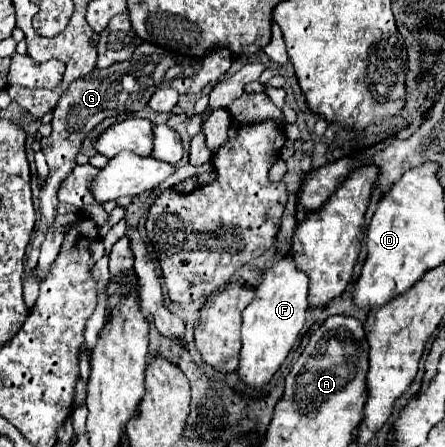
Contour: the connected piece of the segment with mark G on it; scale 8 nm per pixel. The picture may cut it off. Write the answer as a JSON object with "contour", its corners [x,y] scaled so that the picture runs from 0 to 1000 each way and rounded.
{"contour":[[[317,96],[308,114],[299,114],[299,132],[285,132],[281,141],[254,141],[254,150],[240,154],[213,154],[204,168],[182,172],[155,190],[155,199],[137,213],[119,244],[119,298],[110,306],[97,306],[92,338],[101,347],[101,360],[110,369],[110,391],[101,414],[88,427],[88,468],[92,468],[92,490],[83,494],[83,517],[79,535],[70,539],[70,557],[56,584],[61,606],[83,597],[88,579],[88,553],[101,535],[106,512],[115,508],[124,481],[128,481],[128,423],[137,405],[164,383],[169,374],[169,351],[178,347],[178,311],[200,298],[222,271],[249,257],[267,257],[263,239],[294,239],[294,248],[317,248],[330,230],[335,217],[362,199],[362,195],[389,195],[402,208],[452,208],[452,199],[474,186],[483,190],[506,172],[524,141],[524,123],[506,114],[506,105],[488,105],[488,114],[470,114],[470,123],[452,132],[434,132],[420,123],[389,123],[371,114],[366,105],[339,101],[339,96]]]}

